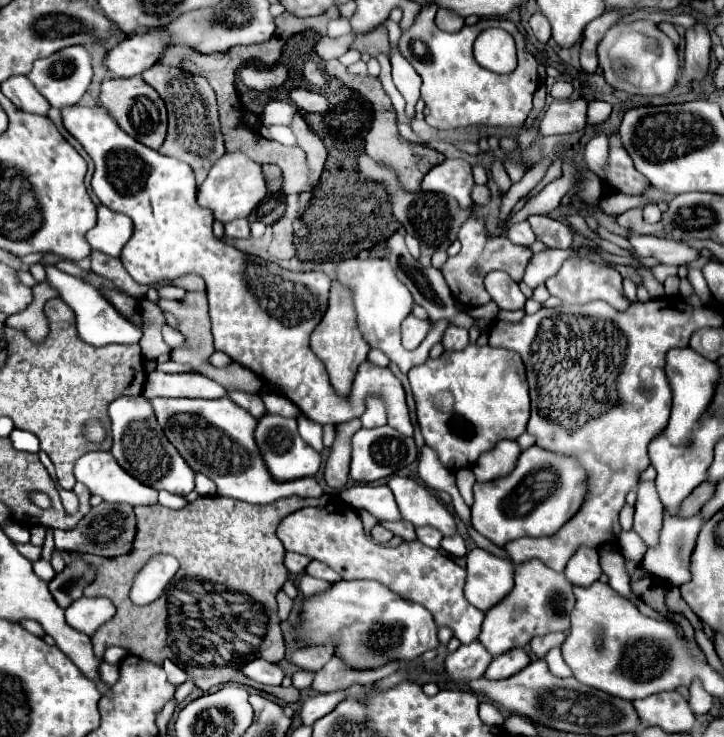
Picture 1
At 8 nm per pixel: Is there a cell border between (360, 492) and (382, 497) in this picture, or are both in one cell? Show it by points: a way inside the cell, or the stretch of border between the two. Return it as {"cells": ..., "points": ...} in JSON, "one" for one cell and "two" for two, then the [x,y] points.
{"cells":"one","points":[[371,493]]}

